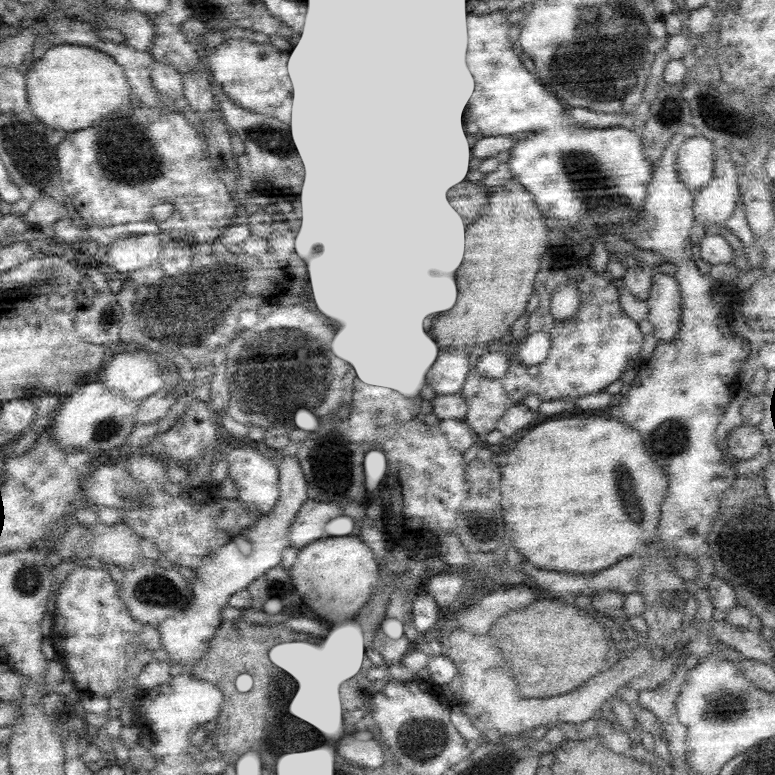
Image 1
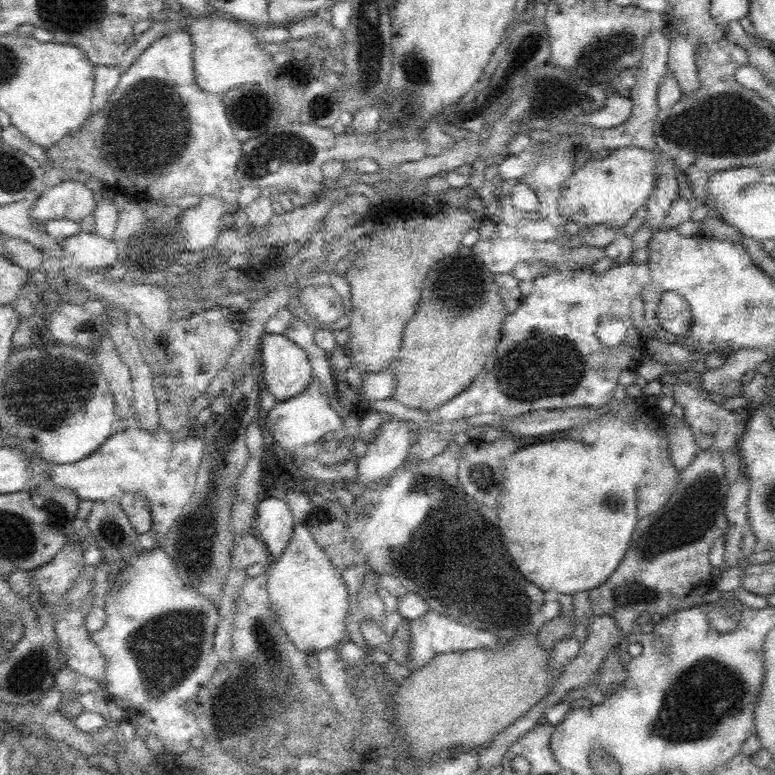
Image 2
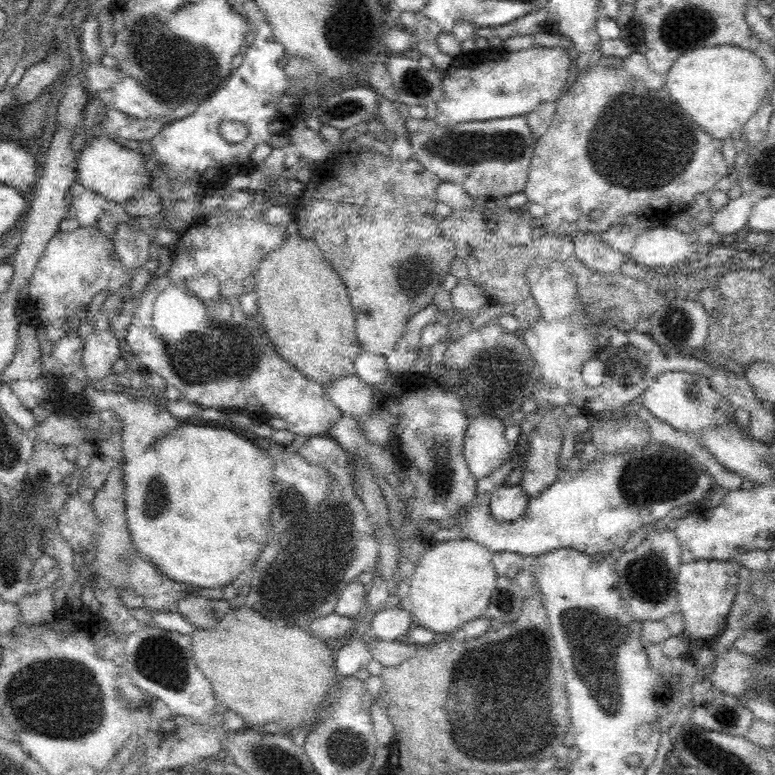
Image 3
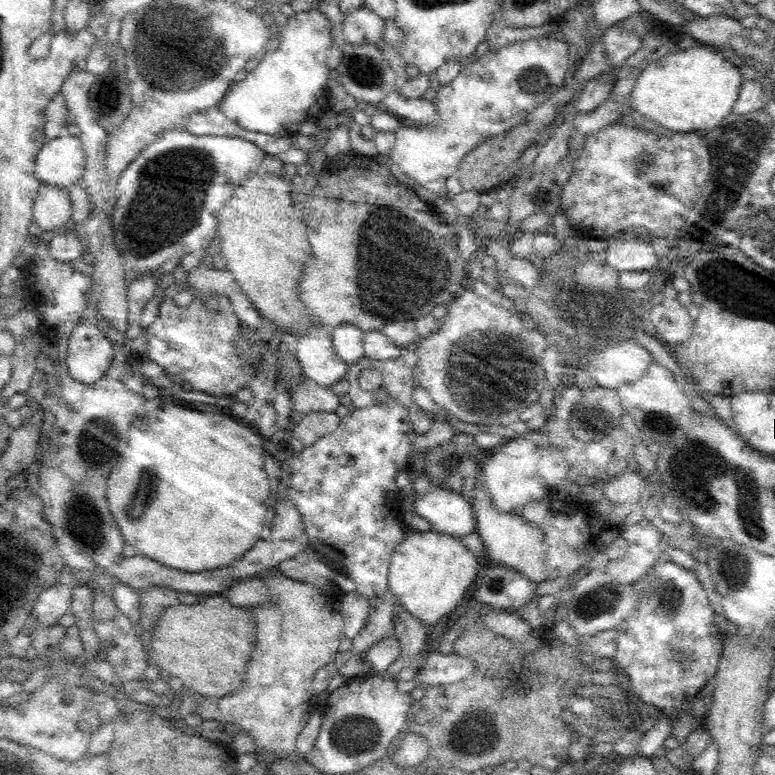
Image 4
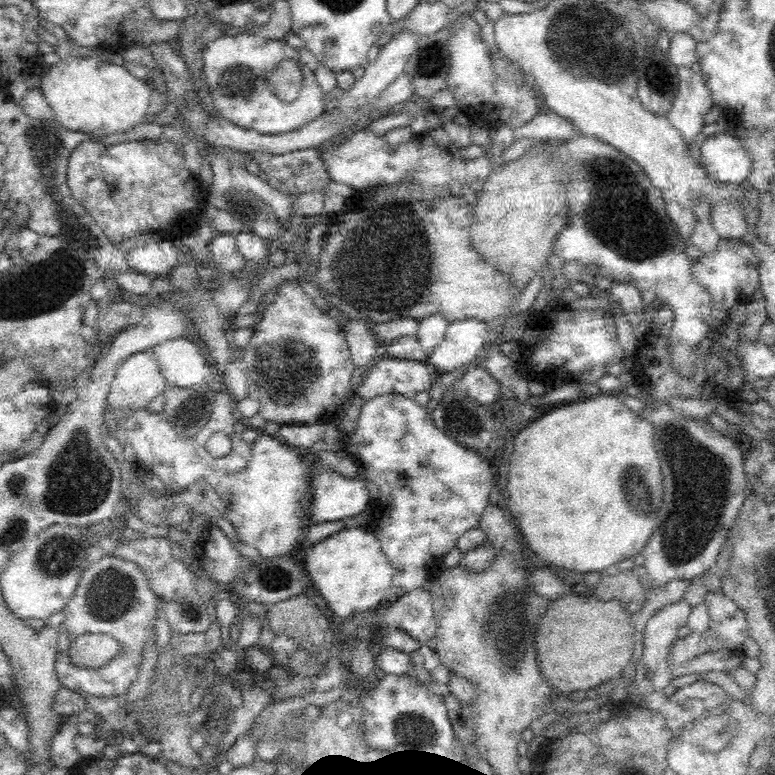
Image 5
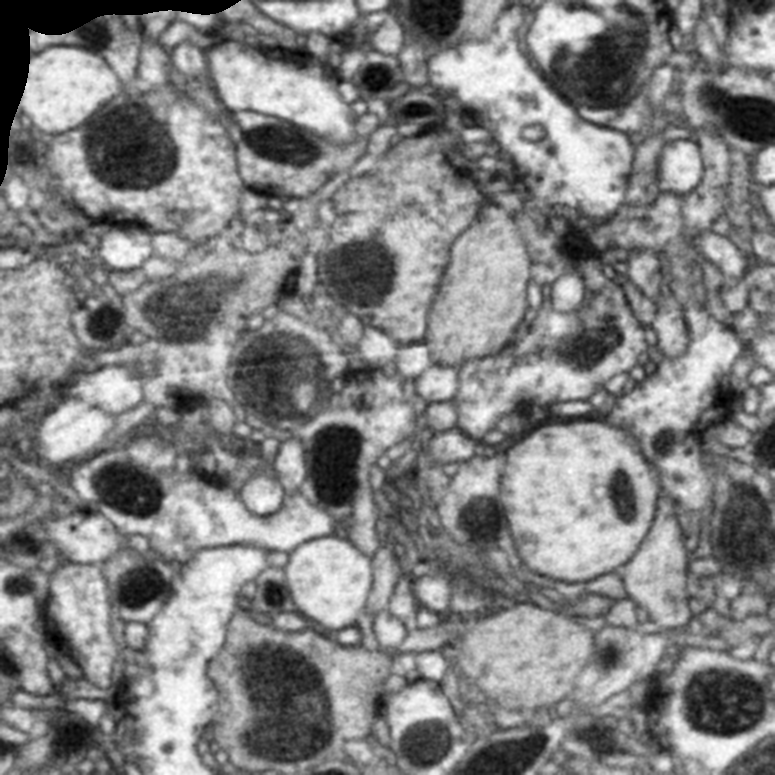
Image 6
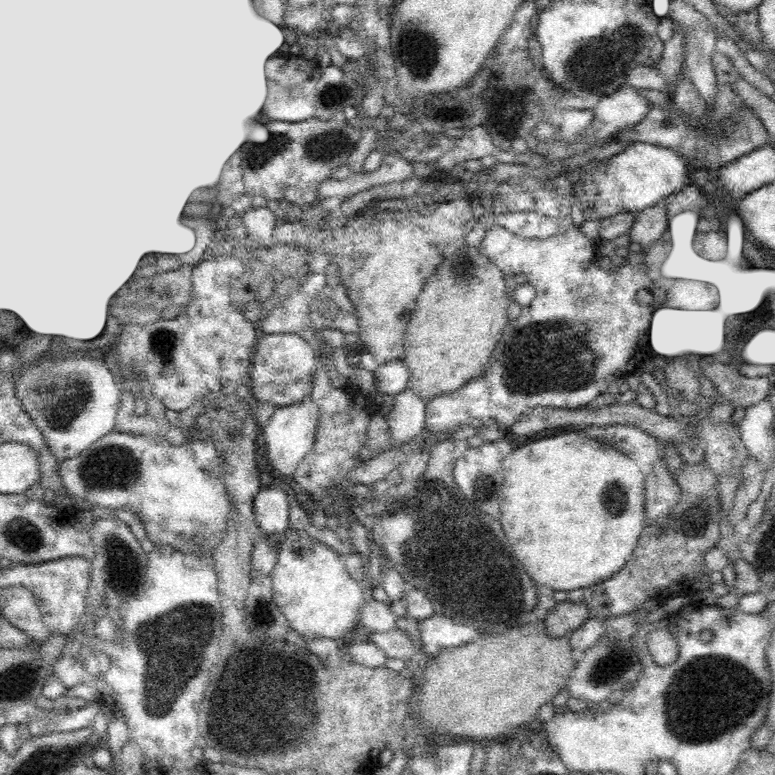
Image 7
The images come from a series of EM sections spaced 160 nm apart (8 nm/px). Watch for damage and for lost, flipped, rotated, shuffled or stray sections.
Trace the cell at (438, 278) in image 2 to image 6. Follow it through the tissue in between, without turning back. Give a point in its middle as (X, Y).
(480, 301)

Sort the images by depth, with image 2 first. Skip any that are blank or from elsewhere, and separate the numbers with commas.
2, 7, 3, 6, 1, 4, 5

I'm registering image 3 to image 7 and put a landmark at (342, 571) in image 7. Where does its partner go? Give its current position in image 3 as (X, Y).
(432, 571)

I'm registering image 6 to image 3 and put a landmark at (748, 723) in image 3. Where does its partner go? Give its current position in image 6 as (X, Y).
(26, 723)

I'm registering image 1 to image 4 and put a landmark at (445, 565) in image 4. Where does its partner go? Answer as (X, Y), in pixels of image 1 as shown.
(329, 565)

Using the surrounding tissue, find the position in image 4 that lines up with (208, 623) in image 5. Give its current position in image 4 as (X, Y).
(566, 623)

